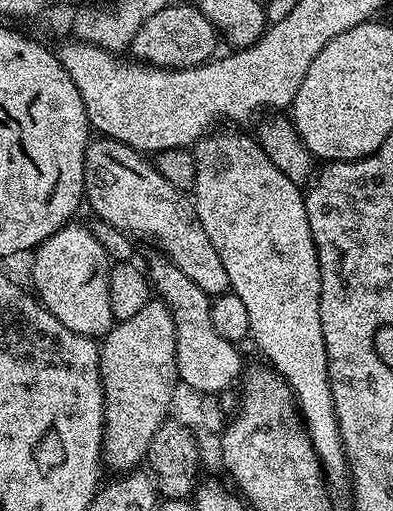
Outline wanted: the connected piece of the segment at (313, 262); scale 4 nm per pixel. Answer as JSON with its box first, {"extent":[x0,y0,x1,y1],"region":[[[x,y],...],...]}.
{"extent":[190,128,350,492],"region":[[[224,128],[221,134],[217,132],[209,132],[196,143],[194,147],[194,155],[196,160],[196,175],[194,176],[194,184],[190,191],[190,197],[196,207],[196,215],[202,224],[202,228],[206,228],[206,236],[210,236],[210,244],[214,244],[214,252],[218,252],[218,256],[222,260],[223,266],[226,267],[226,276],[228,277],[228,285],[231,293],[238,296],[238,300],[242,300],[242,304],[246,304],[246,312],[250,316],[250,338],[251,341],[256,341],[256,346],[265,354],[267,365],[284,377],[288,382],[288,387],[292,390],[292,395],[296,398],[296,405],[300,411],[300,417],[303,421],[304,428],[307,430],[310,440],[314,444],[314,452],[318,456],[320,466],[324,469],[324,480],[328,484],[329,491],[337,492],[336,490],[347,491],[350,486],[348,477],[348,461],[346,460],[346,452],[342,444],[342,436],[338,428],[338,416],[334,412],[334,396],[330,392],[330,380],[328,379],[328,361],[326,360],[326,340],[322,340],[322,316],[320,315],[320,265],[318,264],[318,256],[316,255],[316,245],[312,239],[310,232],[310,224],[306,216],[306,204],[301,187],[297,183],[289,180],[282,172],[278,172],[278,168],[274,168],[274,164],[270,160],[270,156],[266,156],[266,152],[261,148],[259,141],[255,137],[247,138],[244,134],[231,134],[231,129]]]}

